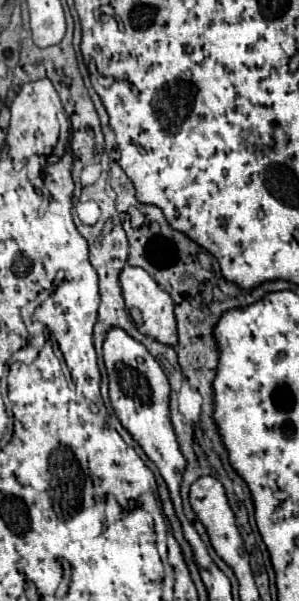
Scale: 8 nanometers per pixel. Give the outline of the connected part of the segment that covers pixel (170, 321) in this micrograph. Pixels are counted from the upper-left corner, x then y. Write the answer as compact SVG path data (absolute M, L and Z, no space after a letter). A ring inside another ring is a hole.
M125 266L119 274L119 282L121 282L127 312L137 310L141 314L141 320L133 320L135 326L139 328L139 332L147 334L163 344L171 344L171 346L177 344L177 340L175 340L175 314L173 314L171 296L167 296L167 292L163 292L163 288L159 288L159 284L155 284L155 280L143 268Z

